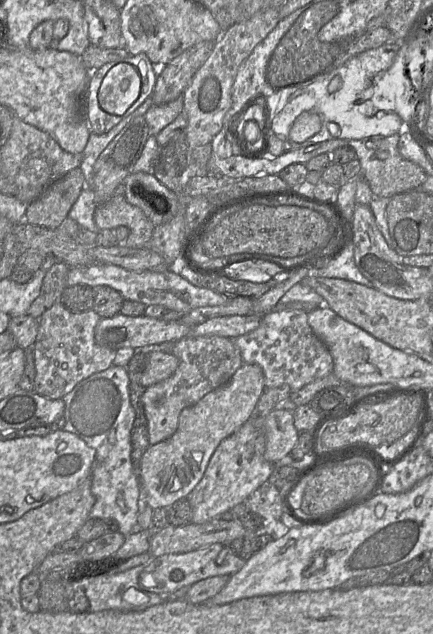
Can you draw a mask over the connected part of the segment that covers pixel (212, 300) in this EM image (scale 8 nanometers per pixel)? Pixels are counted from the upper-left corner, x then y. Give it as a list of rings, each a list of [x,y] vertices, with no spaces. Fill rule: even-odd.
[[[94,263],[90,266],[70,267],[67,286],[77,284],[90,287],[111,287],[120,292],[124,300],[140,302],[146,306],[162,305],[182,314],[187,314],[200,307],[222,305],[228,300],[232,300],[215,290],[196,287],[182,276],[170,270],[163,272],[131,271],[112,264]]]

